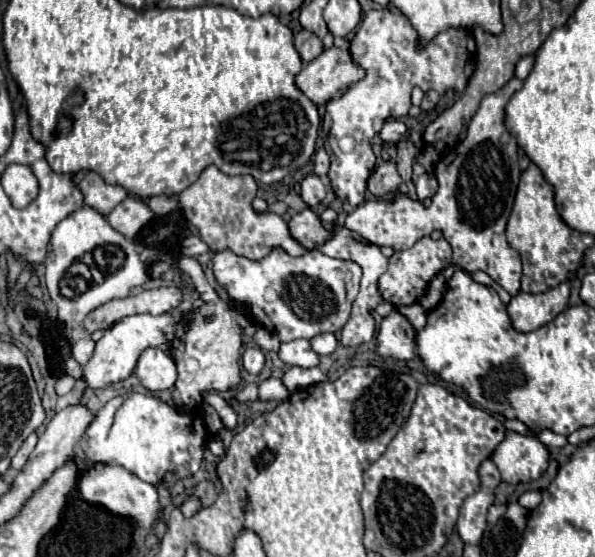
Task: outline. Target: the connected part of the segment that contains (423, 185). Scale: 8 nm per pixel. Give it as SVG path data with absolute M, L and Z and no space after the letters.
M433 173L421 175L421 177L417 179L417 183L415 183L415 189L417 189L417 195L419 195L421 201L431 199L431 197L437 193L437 187L439 187L439 185L437 185L437 179L435 179Z

